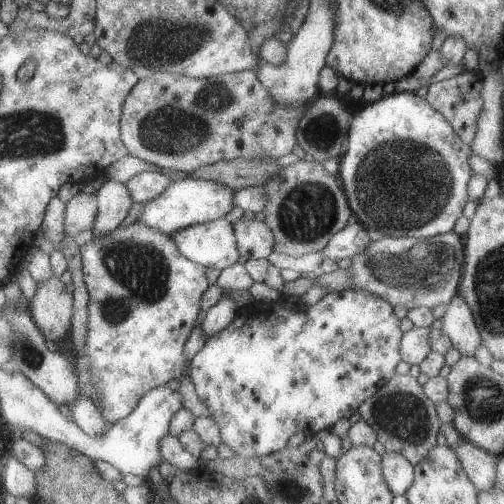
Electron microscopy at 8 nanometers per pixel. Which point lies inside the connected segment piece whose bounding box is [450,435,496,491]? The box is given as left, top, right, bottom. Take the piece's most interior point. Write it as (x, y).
(479, 465)

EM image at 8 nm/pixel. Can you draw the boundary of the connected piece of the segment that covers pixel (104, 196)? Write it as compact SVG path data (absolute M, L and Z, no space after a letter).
M105 180L93 193L96 198L97 214L93 221L92 236L99 238L99 234L109 234L111 230L120 226L133 200L125 184L115 180Z

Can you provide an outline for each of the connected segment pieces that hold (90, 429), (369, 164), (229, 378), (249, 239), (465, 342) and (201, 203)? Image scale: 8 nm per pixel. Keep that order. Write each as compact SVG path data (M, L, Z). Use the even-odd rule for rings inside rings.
M78 396L75 402L68 404L69 416L73 418L73 422L83 431L87 436L99 436L103 434L109 424L103 420L99 409L93 405L90 398L87 396Z
M395 91L393 94L383 96L383 98L380 98L377 102L358 105L349 123L347 143L348 147L346 152L342 157L339 157L338 160L337 175L343 186L343 192L353 214L353 219L363 224L365 229L377 230L377 232L384 234L385 237L391 238L427 238L451 231L457 219L461 218L463 206L465 206L465 202L469 200L469 196L467 196L467 182L469 182L469 179L474 173L471 166L469 166L469 156L471 156L470 145L461 142L461 139L453 132L453 129L447 124L445 118L443 118L437 110L433 110L423 98L415 95L414 92Z
M342 290L341 292L325 293L319 302L313 306L300 306L297 310L291 310L285 306L283 299L275 302L253 301L251 304L239 307L235 320L215 334L207 337L207 342L194 354L190 360L190 371L188 372L195 394L199 400L207 406L211 418L219 428L221 442L243 459L257 458L263 455L277 452L285 447L289 438L296 432L303 432L305 435L314 435L321 429L330 429L339 419L349 418L359 405L367 400L372 394L379 390L389 378L396 374L395 366L400 361L400 338L402 332L399 329L399 321L394 314L393 306L385 302L383 298L367 292L367 290Z
M239 218L231 224L238 254L247 259L263 259L273 251L273 235L269 227L256 219Z
M458 294L446 304L441 329L461 356L474 357L475 348L482 345L470 308Z
M187 177L178 182L171 182L157 198L144 202L141 215L137 220L151 230L159 230L161 234L171 237L175 230L185 226L223 218L233 208L233 190L211 180Z

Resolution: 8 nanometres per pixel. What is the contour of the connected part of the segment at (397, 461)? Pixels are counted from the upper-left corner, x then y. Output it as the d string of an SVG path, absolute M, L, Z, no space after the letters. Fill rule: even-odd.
M388 453L381 456L381 468L385 482L393 495L405 494L413 482L413 465L409 464L399 453Z

